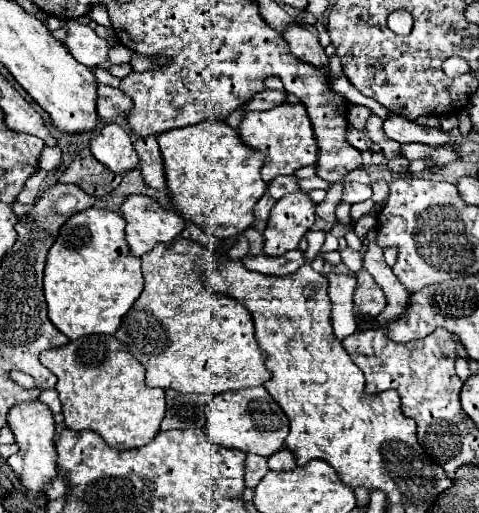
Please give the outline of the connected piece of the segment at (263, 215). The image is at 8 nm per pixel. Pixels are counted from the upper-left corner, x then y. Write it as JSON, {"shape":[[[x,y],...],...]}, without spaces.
{"shape":[[[263,194],[263,198],[255,204],[255,210],[253,210],[255,218],[257,218],[257,220],[267,220],[269,210],[273,208],[273,204],[275,204],[275,200],[273,200],[269,194]]]}

